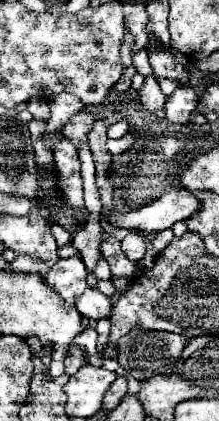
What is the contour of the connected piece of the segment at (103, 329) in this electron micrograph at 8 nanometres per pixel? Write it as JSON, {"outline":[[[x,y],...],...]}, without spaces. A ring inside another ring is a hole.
{"outline":[[[106,318],[106,320],[98,320],[98,324],[96,324],[96,332],[98,332],[98,350],[102,352],[102,348],[106,346],[106,336],[110,334],[110,318]]]}

